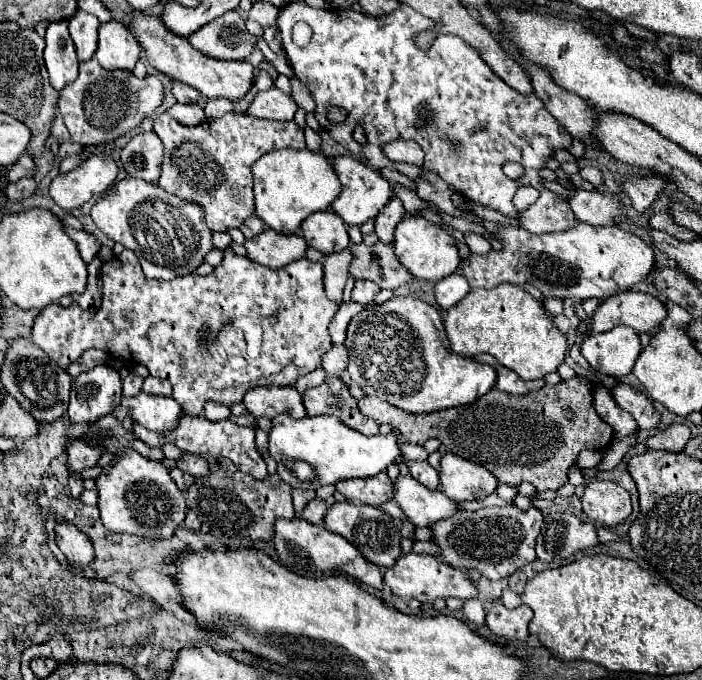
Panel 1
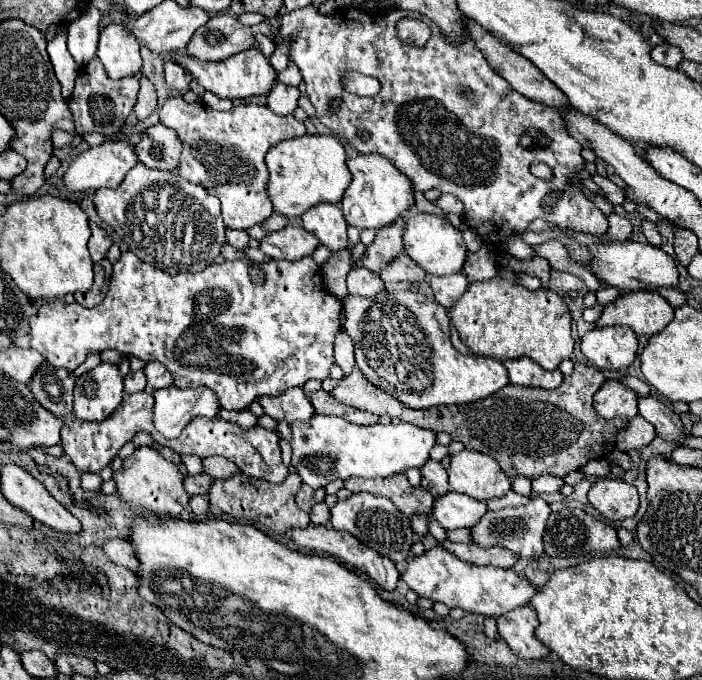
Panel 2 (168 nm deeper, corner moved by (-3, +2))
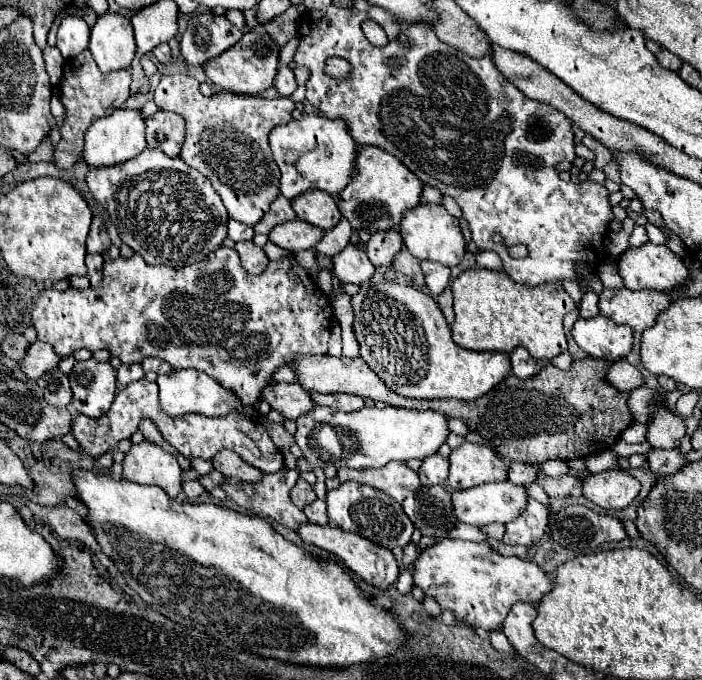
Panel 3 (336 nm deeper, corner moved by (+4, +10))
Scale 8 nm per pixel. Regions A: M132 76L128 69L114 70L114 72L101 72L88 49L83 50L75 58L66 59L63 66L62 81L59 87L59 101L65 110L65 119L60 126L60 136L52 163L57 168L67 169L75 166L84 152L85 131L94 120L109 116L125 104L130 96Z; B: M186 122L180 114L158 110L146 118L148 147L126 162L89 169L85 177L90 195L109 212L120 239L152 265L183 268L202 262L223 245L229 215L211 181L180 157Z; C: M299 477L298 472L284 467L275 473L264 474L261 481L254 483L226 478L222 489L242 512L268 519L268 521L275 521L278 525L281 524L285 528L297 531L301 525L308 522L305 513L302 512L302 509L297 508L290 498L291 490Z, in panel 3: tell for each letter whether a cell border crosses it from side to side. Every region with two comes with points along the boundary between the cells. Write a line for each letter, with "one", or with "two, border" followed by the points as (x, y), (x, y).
A: one
B: two, border (148, 147), (160, 149), (171, 157), (179, 157)
C: one

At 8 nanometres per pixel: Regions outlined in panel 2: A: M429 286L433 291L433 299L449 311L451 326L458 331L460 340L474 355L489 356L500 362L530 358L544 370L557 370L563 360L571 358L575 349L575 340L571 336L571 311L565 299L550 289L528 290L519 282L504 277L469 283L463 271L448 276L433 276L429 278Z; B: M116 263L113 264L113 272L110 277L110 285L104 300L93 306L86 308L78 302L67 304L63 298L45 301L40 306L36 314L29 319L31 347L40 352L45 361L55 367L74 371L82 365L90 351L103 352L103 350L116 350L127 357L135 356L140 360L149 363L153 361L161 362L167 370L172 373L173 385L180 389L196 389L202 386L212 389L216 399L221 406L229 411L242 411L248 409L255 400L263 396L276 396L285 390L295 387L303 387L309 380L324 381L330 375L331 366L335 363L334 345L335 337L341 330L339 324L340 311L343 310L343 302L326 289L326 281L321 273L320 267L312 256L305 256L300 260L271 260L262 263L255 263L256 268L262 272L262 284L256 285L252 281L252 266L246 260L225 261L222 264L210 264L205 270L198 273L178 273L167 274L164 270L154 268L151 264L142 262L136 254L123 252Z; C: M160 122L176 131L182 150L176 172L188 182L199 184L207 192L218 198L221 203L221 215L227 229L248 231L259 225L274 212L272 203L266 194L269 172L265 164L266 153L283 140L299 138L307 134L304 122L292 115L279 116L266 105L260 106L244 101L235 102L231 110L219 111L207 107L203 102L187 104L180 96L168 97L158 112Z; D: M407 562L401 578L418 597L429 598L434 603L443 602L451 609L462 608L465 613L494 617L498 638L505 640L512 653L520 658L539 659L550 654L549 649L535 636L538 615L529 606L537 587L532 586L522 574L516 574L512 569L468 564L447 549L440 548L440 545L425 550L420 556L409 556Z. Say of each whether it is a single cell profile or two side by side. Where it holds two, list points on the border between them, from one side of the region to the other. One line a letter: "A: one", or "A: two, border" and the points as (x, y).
A: two, border (469, 283), (459, 297), (449, 310)
B: one
C: one
D: two, border (528, 604), (525, 603), (515, 607), (500, 614), (495, 619)

